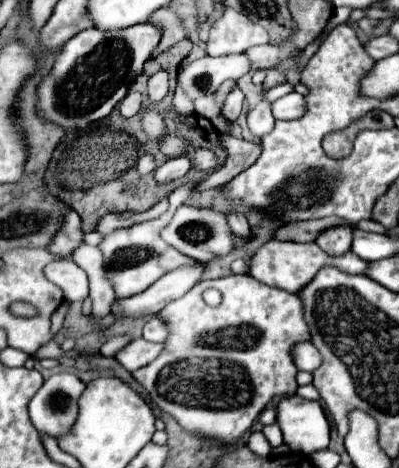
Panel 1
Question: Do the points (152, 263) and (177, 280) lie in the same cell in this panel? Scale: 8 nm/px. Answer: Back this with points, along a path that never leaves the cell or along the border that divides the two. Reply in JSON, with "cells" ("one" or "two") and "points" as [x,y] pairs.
{"cells":"two","points":[[118,299],[138,295],[145,291],[145,289],[148,289],[165,273],[176,270],[180,266],[186,266],[186,264],[193,264],[195,261]]}

